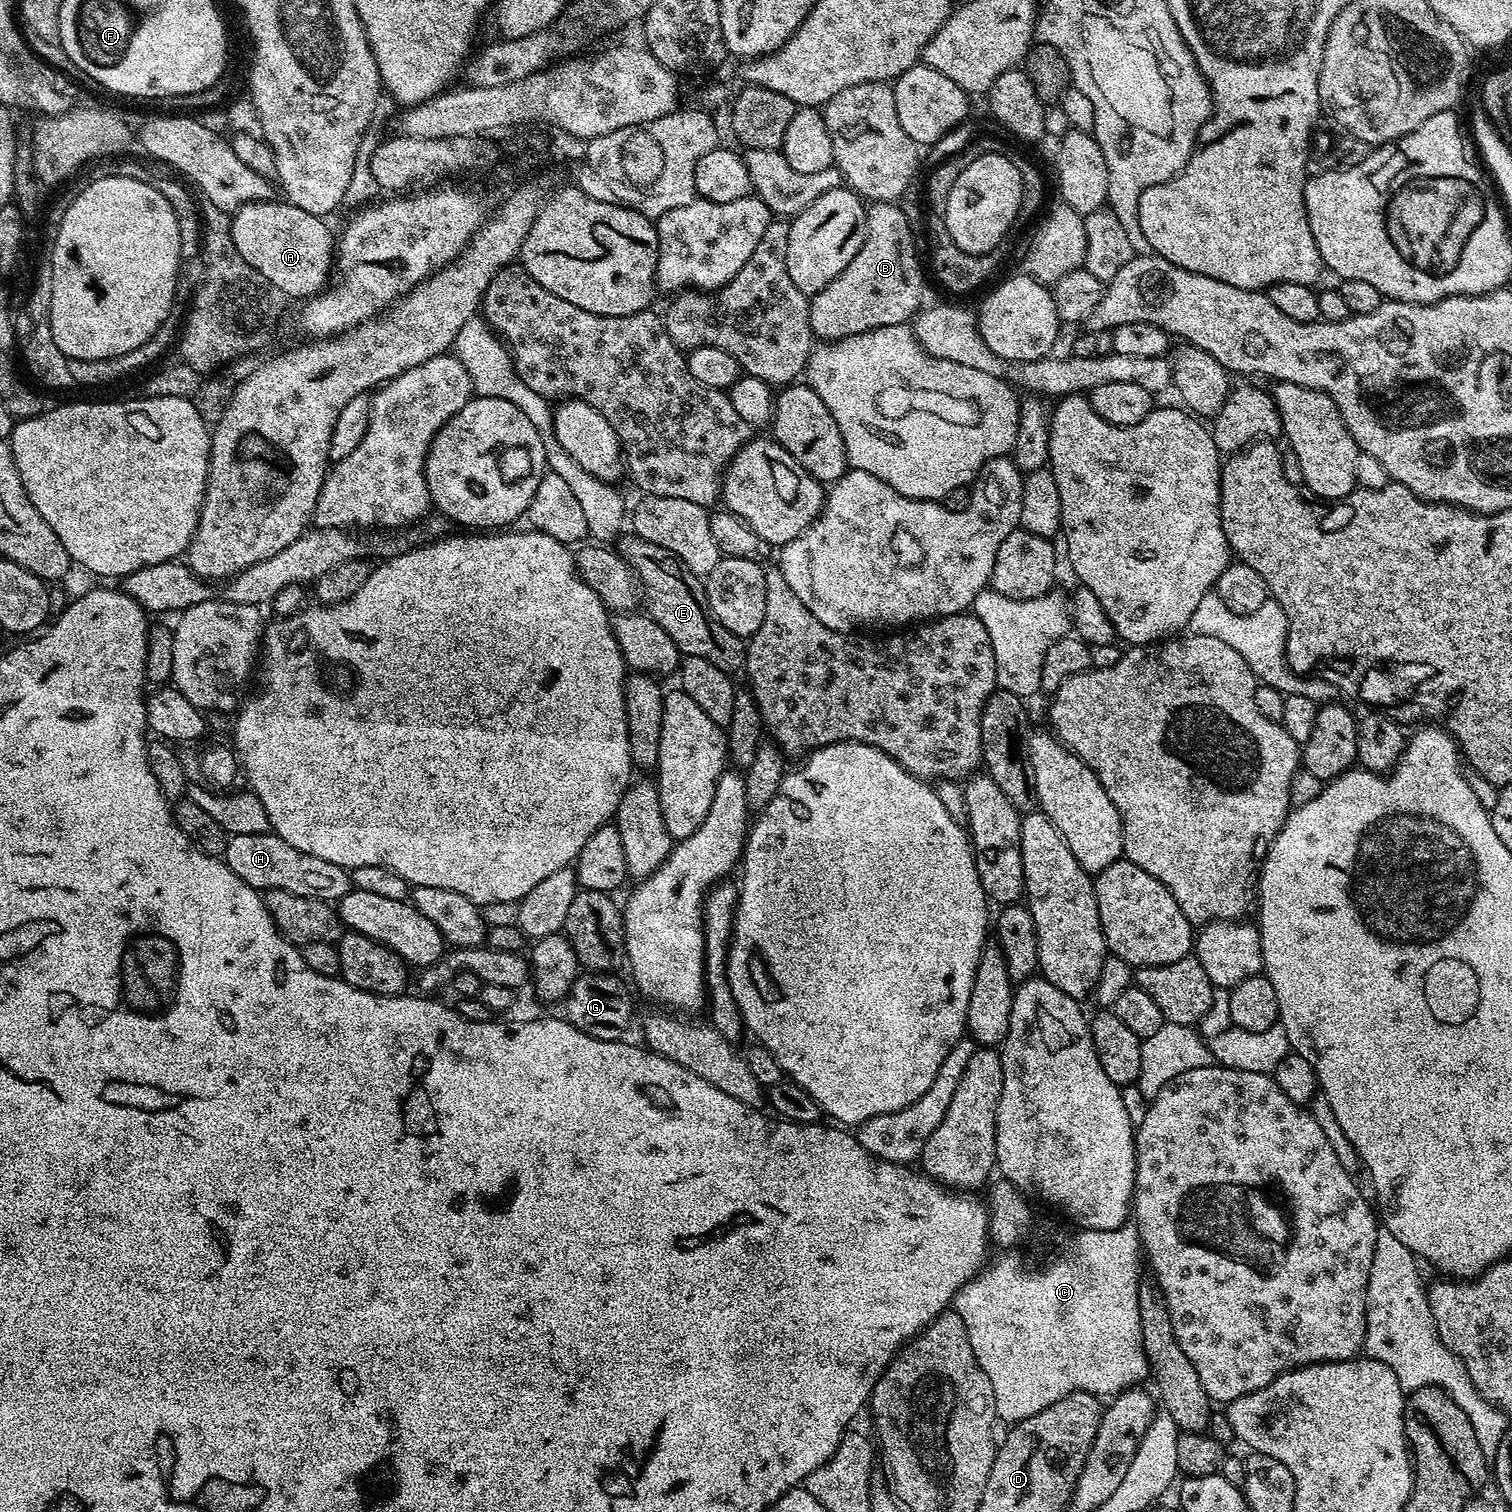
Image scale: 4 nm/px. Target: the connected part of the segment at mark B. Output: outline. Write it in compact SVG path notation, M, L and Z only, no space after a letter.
M872 202L867 205L864 217L864 237L862 238L862 246L858 250L858 254L854 254L854 258L850 258L846 270L842 270L842 274L838 274L838 278L831 280L821 292L815 293L811 297L808 313L810 314L810 326L812 327L813 337L819 338L824 342L845 340L848 336L857 336L863 332L873 332L874 329L881 328L882 326L908 324L915 317L918 309L921 307L920 299L924 296L924 272L920 269L919 258L916 257L916 240L912 237L912 224L908 221L907 214L899 208L900 206L896 202Z

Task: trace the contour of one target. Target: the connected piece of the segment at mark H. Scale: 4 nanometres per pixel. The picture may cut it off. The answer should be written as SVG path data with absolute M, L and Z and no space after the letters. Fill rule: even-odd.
M269 830L262 834L238 834L228 836L222 859L225 864L252 888L257 890L286 890L290 894L302 894L306 898L318 898L329 902L340 901L347 892L353 891L349 869L338 866L334 862L326 862L326 858L318 858L314 854L306 854L294 846L290 846L281 836Z

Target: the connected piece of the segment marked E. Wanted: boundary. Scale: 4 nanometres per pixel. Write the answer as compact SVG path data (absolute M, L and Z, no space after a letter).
M628 534L628 537L618 545L618 551L636 573L643 599L649 600L647 616L658 622L662 630L666 630L670 642L678 646L681 657L706 658L706 662L714 662L718 670L729 674L736 674L736 671L739 673L743 669L745 641L730 630L726 630L722 622L718 622L718 618L710 610L708 593L701 577L687 576L684 565L670 550L654 542L646 542L635 534Z

